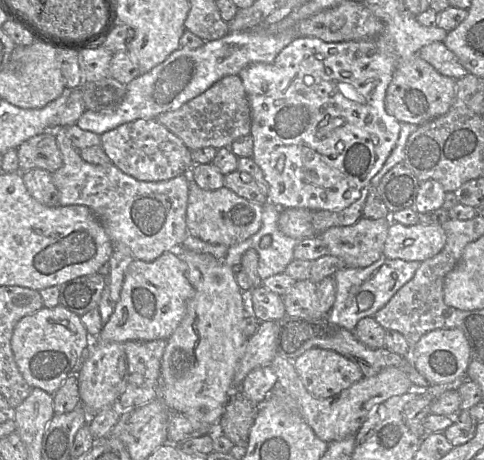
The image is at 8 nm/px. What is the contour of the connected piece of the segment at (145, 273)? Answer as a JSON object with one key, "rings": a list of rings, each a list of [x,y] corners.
{"rings":[[[178,250],[164,252],[157,259],[146,262],[134,259],[125,274],[119,300],[114,305],[113,313],[103,325],[97,337],[98,342],[152,341],[168,339],[181,323],[186,313],[188,301],[194,296],[195,290],[187,275],[187,265],[179,256]]]}

